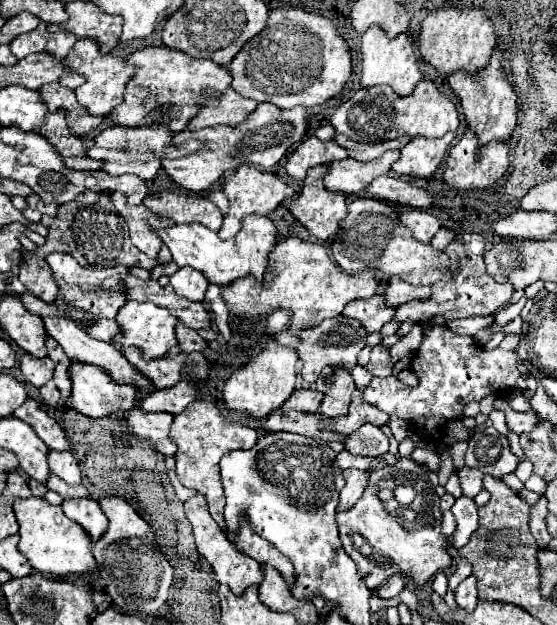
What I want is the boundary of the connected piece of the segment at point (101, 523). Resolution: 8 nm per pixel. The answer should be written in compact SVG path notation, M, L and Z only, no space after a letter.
M66 498L62 502L62 510L70 520L78 522L92 536L92 540L96 540L108 526L106 514L92 498Z

